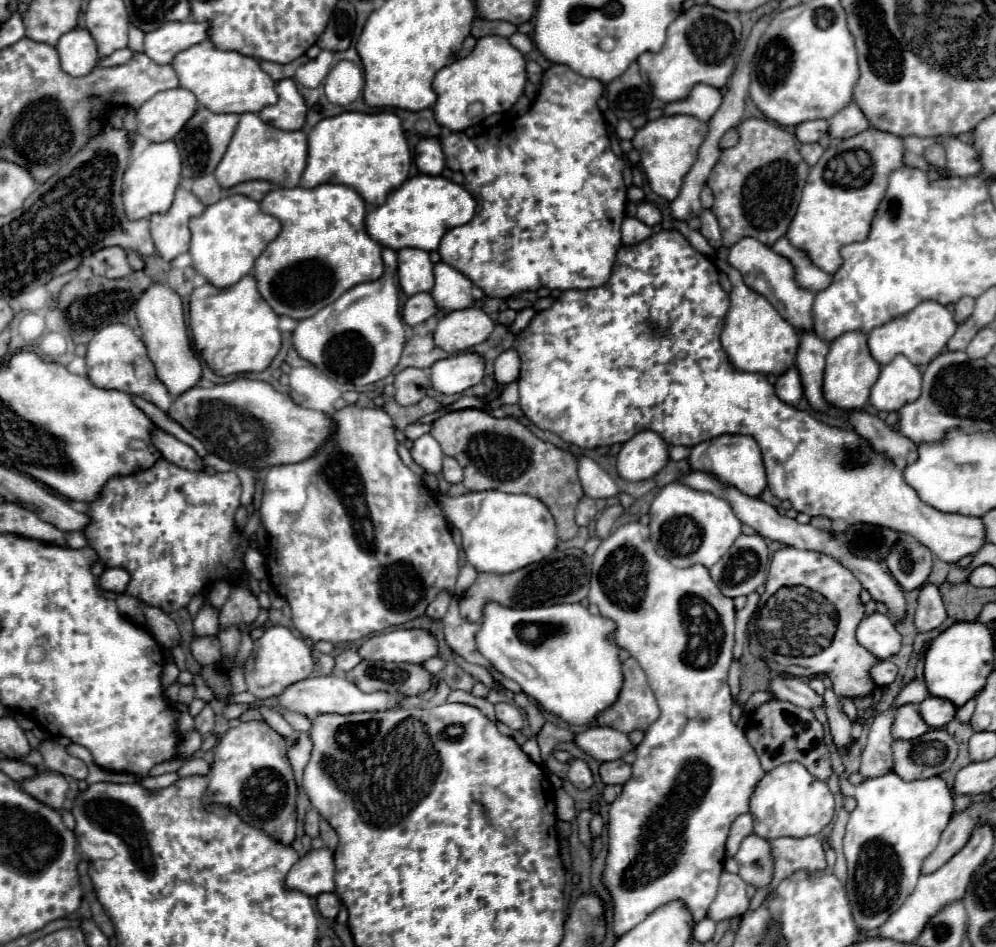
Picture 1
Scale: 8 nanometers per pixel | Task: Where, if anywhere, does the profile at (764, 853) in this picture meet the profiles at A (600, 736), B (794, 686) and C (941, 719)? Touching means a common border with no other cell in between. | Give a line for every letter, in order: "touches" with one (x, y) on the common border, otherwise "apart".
A: apart
B: apart
C: apart

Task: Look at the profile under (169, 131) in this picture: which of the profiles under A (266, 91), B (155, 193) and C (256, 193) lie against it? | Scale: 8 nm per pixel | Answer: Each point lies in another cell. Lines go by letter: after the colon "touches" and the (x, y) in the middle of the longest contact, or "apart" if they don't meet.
A: touches (191, 92)
B: touches (161, 141)
C: apart

